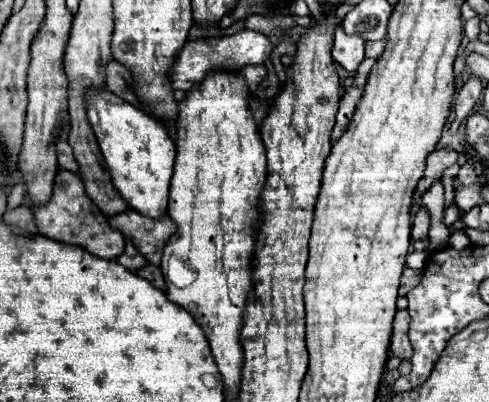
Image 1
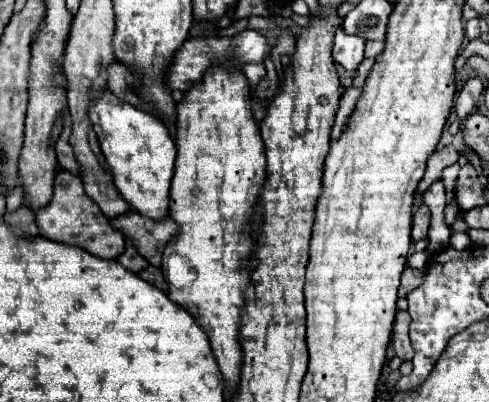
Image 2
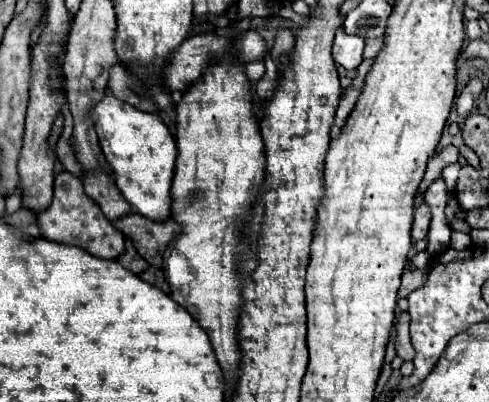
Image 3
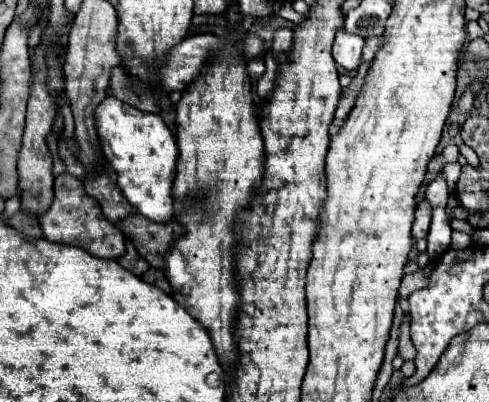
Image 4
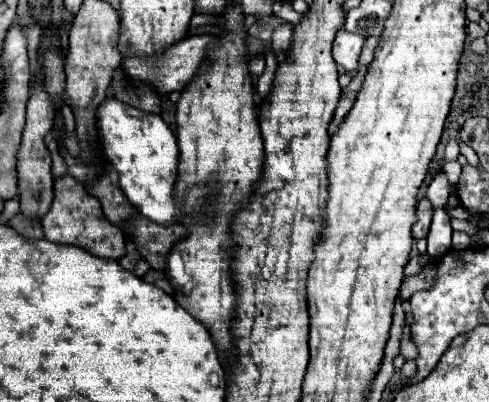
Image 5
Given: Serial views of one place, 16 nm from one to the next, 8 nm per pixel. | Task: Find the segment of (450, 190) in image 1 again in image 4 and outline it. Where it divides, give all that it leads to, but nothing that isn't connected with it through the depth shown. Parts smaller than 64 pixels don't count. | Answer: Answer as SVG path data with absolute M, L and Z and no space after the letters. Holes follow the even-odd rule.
M450 162L442 168L442 174L448 178L448 186L450 190L454 190L456 182L458 182L458 176L460 176L460 164L458 162Z

